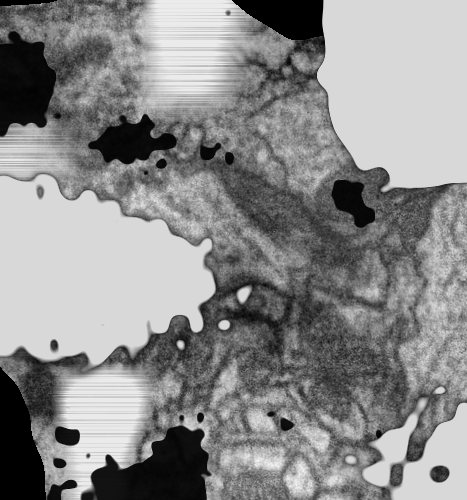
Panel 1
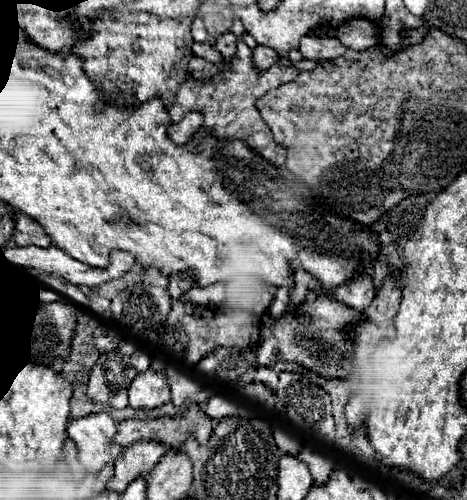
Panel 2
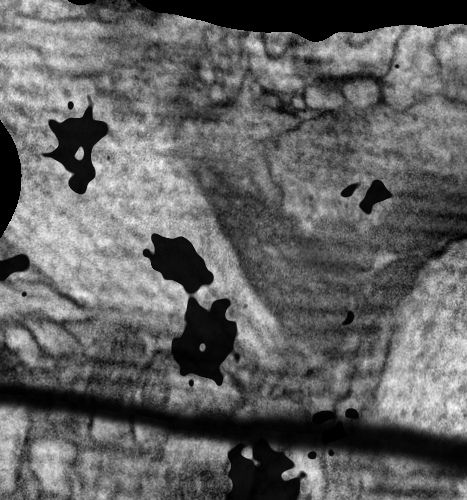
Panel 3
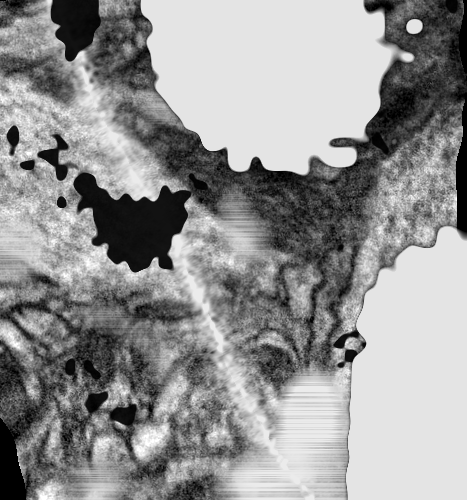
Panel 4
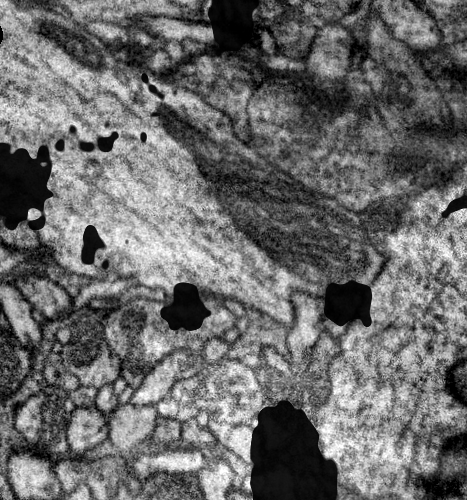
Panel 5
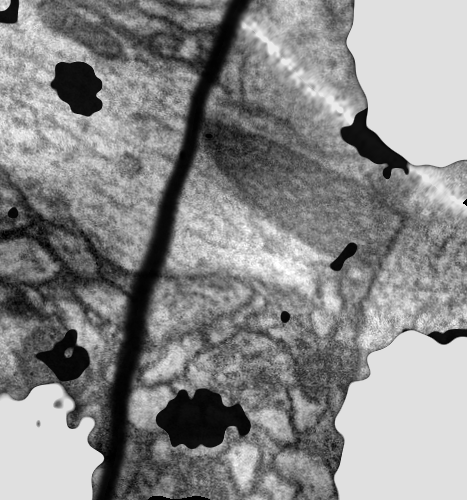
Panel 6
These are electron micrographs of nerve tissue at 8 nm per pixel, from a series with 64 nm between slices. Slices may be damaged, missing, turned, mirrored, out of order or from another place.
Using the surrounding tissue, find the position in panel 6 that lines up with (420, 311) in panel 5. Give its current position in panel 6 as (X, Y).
(439, 272)

